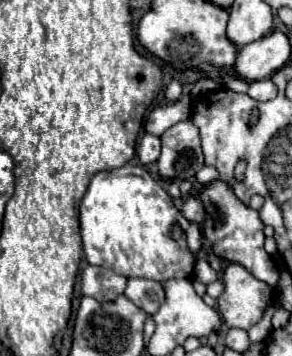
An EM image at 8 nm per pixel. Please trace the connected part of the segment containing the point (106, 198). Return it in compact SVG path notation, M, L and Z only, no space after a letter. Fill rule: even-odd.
M130 162L120 168L94 174L80 204L80 236L86 260L90 264L112 268L126 278L140 276L158 282L166 282L168 278L190 278L196 258L186 246L188 226L190 222L174 206L172 196L148 174L144 166L136 166Z

